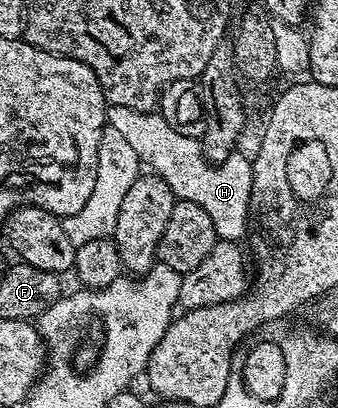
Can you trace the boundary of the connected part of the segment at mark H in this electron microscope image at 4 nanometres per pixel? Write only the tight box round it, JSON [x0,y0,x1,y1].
[106,105,252,243]

